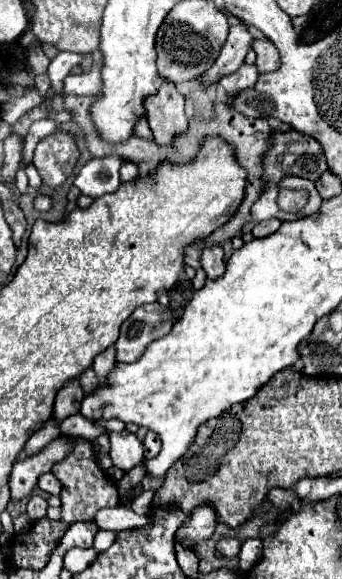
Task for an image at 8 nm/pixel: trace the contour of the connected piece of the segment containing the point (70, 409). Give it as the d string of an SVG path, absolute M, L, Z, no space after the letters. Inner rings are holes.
M79 380L67 382L63 390L59 390L57 398L55 398L55 412L53 412L53 420L57 424L61 424L67 416L71 414L79 414L79 402L83 402L83 390L79 386Z

